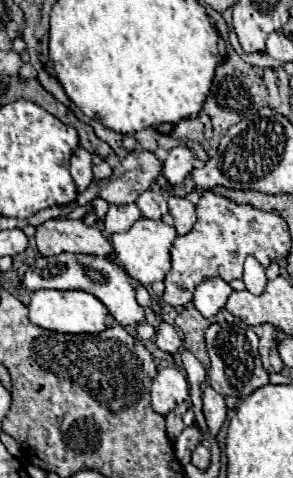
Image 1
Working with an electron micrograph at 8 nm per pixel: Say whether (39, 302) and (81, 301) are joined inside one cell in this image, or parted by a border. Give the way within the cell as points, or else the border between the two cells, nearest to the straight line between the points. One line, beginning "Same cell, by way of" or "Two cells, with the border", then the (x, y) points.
Same cell, by way of (74, 302)

